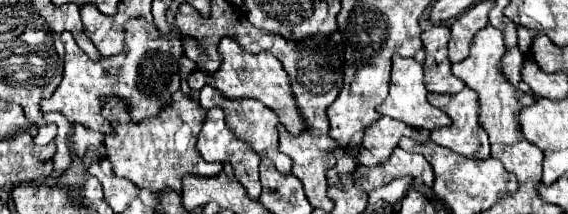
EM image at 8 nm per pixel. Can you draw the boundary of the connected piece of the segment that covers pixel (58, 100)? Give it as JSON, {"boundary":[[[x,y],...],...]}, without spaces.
{"boundary":[[[131,19],[125,23],[125,53],[115,57],[103,57],[101,61],[91,61],[75,43],[73,35],[65,31],[61,35],[65,43],[65,73],[63,81],[49,99],[41,101],[41,111],[59,111],[71,123],[79,123],[87,129],[107,133],[109,123],[103,119],[103,99],[119,97],[127,103],[135,121],[155,117],[159,111],[169,107],[171,95],[179,91],[179,59],[183,57],[183,47],[179,37],[161,35],[155,25],[145,19]]]}

